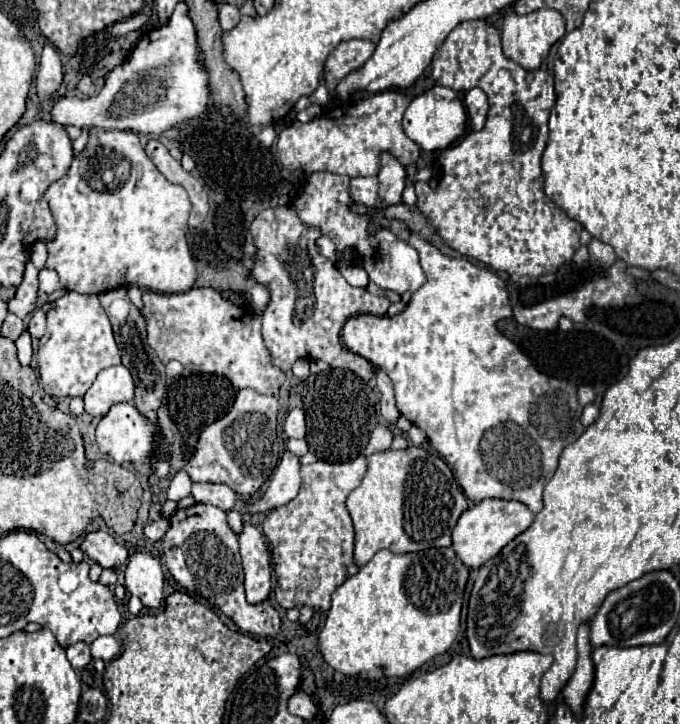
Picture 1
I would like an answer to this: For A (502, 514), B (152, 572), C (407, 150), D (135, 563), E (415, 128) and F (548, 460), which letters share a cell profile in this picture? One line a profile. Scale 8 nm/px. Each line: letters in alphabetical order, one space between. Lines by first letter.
A
B D
C
E
F

